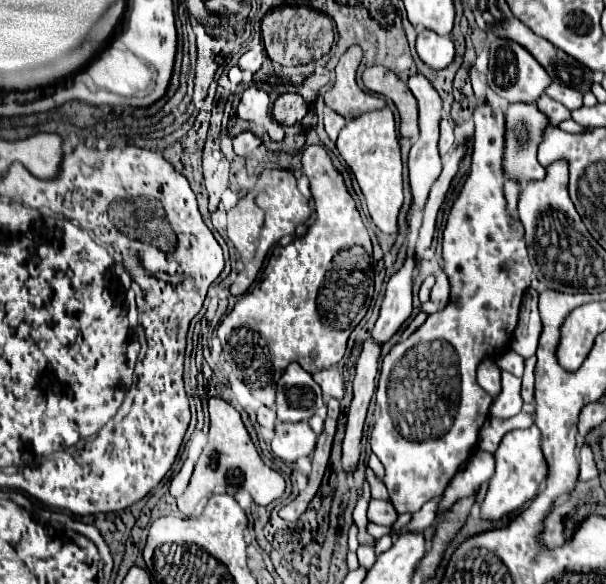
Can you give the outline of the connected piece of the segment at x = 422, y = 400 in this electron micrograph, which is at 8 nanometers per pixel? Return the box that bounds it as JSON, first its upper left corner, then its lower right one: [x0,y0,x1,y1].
[370,102,532,514]

